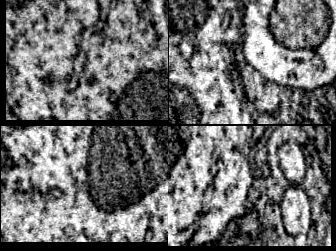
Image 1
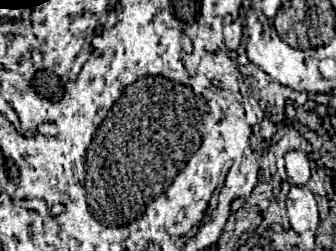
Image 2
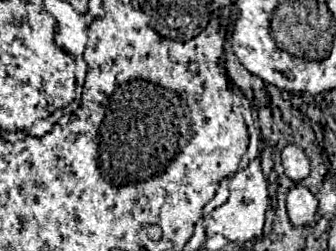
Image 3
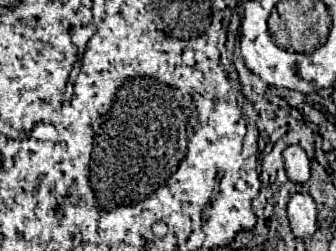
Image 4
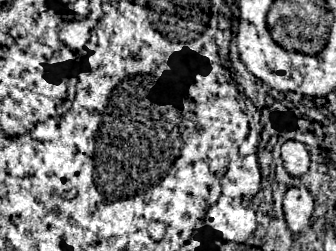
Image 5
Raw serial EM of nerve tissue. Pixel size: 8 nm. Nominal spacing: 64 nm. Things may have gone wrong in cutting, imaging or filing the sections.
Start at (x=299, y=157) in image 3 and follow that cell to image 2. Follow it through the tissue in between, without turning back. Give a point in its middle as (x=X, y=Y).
(x=296, y=164)

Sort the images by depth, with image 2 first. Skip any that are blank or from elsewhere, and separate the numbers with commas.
2, 1, 4, 5, 3

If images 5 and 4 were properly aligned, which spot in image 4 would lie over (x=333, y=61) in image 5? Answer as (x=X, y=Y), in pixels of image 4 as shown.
(x=332, y=61)

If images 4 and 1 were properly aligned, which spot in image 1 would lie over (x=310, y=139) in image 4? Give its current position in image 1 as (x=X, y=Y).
(x=305, y=134)

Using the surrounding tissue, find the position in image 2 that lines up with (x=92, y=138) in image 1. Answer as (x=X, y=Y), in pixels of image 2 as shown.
(x=89, y=150)

